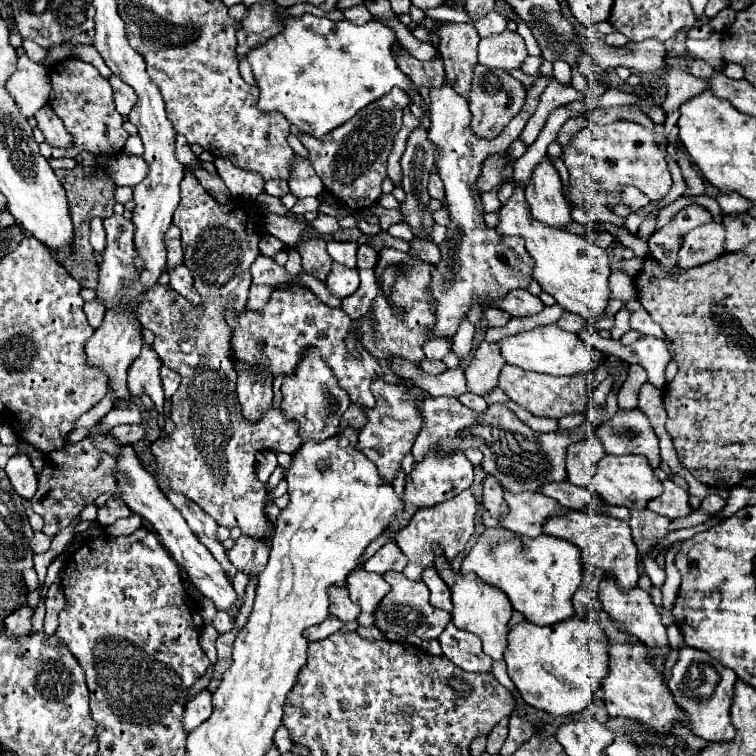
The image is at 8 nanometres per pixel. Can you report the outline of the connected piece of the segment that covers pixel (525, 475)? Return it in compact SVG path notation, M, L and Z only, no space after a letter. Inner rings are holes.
M429 396L419 404L417 410L423 418L423 426L413 444L415 462L423 460L427 452L435 450L435 444L439 444L439 448L445 452L483 446L483 456L487 458L487 463L482 463L485 473L495 477L507 492L539 492L543 484L567 480L565 460L561 458L561 444L567 444L567 432L533 432L503 404L493 404L483 414L477 414L463 406L457 398ZM489 446L495 446L495 456L491 454Z

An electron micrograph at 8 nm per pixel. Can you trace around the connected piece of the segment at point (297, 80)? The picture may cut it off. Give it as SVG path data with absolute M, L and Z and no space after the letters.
M303 14L299 18L287 18L283 30L277 36L273 36L265 44L249 50L249 54L247 54L247 60L253 68L257 86L261 90L257 108L263 112L277 110L291 124L295 124L301 132L321 138L323 134L335 130L337 126L341 126L349 118L353 118L363 106L381 98L383 94L387 94L393 86L403 86L403 90L407 94L411 90L417 90L411 84L411 80L407 80L407 76L399 70L399 66L391 54L393 42L395 42L395 32L375 20L367 22L365 26L355 26L347 20L333 22L329 18L317 18L313 14Z

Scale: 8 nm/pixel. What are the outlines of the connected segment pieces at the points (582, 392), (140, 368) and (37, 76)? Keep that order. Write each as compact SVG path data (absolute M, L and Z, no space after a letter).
M505 364L499 374L499 388L519 406L529 410L533 416L545 416L559 420L567 414L587 412L589 396L587 396L587 380L589 376L547 376L547 374L535 374L535 372L523 372L521 368L515 368L511 364Z
M143 344L141 354L129 368L129 390L133 398L149 396L153 400L160 416L159 427L163 431L165 396L159 384L159 368L161 368L159 356L155 356L155 350L149 344Z
M21 56L15 74L7 82L7 90L19 104L25 118L33 116L33 112L47 104L49 88L51 84L45 66L29 60L27 56Z

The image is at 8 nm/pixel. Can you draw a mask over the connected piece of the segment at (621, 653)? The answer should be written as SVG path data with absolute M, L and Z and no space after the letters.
M591 608L587 612L587 620L597 622L609 640L609 652L607 652L609 654L609 674L601 682L603 700L605 700L609 716L635 718L635 720L655 728L659 732L659 736L663 736L663 732L667 732L667 724L681 722L685 718L685 712L679 710L679 706L675 704L675 700L669 694L669 688L667 688L663 676L647 660L647 650L641 644L635 644L635 640L631 640L631 636L623 634L617 628L617 624L603 610Z

